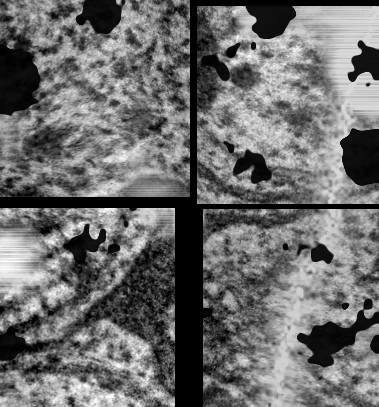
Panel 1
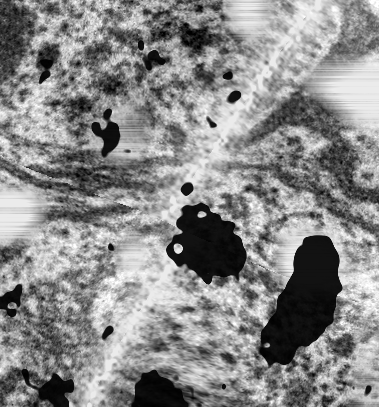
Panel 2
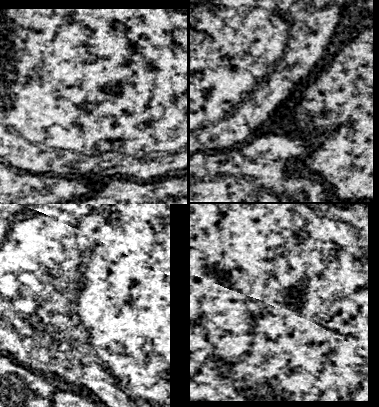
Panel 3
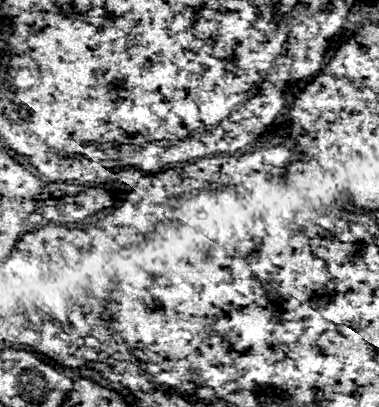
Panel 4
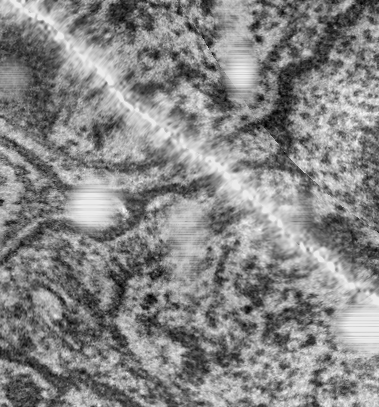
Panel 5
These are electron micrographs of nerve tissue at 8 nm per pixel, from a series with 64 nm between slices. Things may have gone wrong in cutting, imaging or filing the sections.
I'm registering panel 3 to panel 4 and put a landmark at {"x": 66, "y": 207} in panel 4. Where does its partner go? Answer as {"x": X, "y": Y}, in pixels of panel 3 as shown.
{"x": 45, "y": 199}

